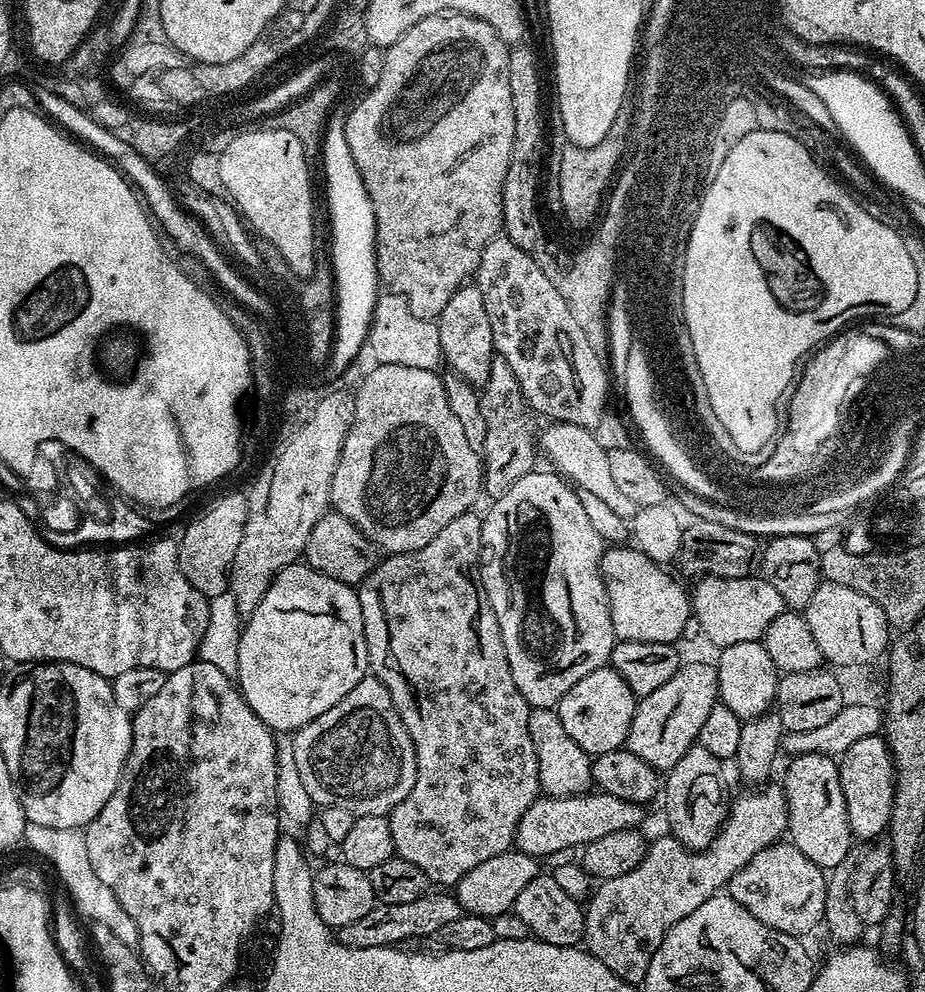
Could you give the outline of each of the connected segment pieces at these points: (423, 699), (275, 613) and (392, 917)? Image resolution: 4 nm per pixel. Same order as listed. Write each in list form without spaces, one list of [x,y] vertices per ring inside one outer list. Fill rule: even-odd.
[[[469,510],[458,518],[454,518],[454,522],[449,522],[443,530],[438,530],[438,534],[434,534],[434,538],[430,538],[430,542],[426,542],[426,546],[418,550],[385,555],[377,563],[374,573],[390,632],[391,663],[415,688],[422,715],[429,730],[429,740],[421,741],[416,745],[414,786],[410,794],[406,794],[406,798],[398,802],[398,806],[394,806],[387,815],[390,834],[394,838],[395,855],[402,857],[406,862],[414,862],[414,866],[421,868],[428,881],[436,886],[454,886],[466,873],[474,870],[474,866],[486,862],[486,858],[494,858],[498,854],[509,851],[516,839],[516,827],[522,814],[526,814],[528,807],[541,795],[538,758],[534,754],[534,742],[530,742],[530,722],[528,721],[530,705],[526,702],[526,698],[522,698],[518,686],[514,686],[514,674],[510,674],[510,662],[506,658],[506,646],[498,630],[498,618],[483,588],[480,587],[478,565],[484,521],[474,513],[475,511]]]
[[[297,562],[289,568],[282,569],[272,579],[270,590],[266,590],[262,602],[258,602],[258,606],[253,612],[247,613],[240,629],[240,641],[237,646],[238,674],[236,680],[239,690],[243,694],[245,702],[250,706],[250,710],[254,710],[254,714],[258,714],[258,718],[262,718],[262,722],[266,722],[266,726],[276,734],[292,734],[296,729],[314,722],[314,718],[326,714],[326,710],[330,710],[330,706],[338,706],[338,702],[342,702],[342,698],[346,698],[346,694],[350,694],[350,690],[354,690],[354,686],[358,686],[358,682],[362,682],[362,678],[369,675],[366,641],[362,628],[362,609],[359,606],[357,589],[353,585],[338,582],[338,578],[330,578],[318,570],[309,568],[303,562]]]
[[[436,890],[422,898],[414,898],[414,902],[398,902],[397,904],[377,903],[370,914],[362,914],[358,922],[350,922],[345,928],[339,929],[338,938],[344,944],[355,948],[390,948],[399,946],[406,938],[422,938],[440,933],[446,922],[454,922],[462,915],[460,903],[455,895],[444,890]]]

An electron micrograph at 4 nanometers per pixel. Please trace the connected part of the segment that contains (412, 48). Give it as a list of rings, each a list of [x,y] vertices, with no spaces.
[[[446,12],[438,16],[422,18],[422,22],[410,26],[410,30],[406,30],[406,34],[402,34],[402,38],[398,38],[398,42],[394,42],[388,49],[383,65],[384,76],[379,88],[363,93],[363,95],[357,99],[360,101],[353,106],[352,113],[349,111],[344,117],[346,146],[350,146],[350,154],[354,158],[354,166],[358,166],[358,174],[362,178],[362,182],[366,186],[366,194],[374,206],[374,218],[376,219],[376,275],[380,277],[381,285],[383,285],[393,297],[404,300],[406,306],[410,306],[410,310],[413,314],[423,320],[435,321],[442,314],[442,310],[446,310],[446,302],[450,302],[450,298],[454,298],[456,291],[473,279],[476,267],[480,264],[480,259],[482,258],[482,250],[498,235],[504,223],[504,215],[502,214],[502,186],[506,182],[506,170],[510,170],[510,158],[514,150],[514,98],[510,98],[509,51],[509,45],[505,44],[504,39],[496,33],[494,26],[490,26],[484,20],[467,16],[465,12]]]

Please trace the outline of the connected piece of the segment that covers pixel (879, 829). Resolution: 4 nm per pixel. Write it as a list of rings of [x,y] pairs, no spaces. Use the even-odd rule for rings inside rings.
[[[880,734],[861,738],[859,742],[854,742],[854,746],[846,749],[838,763],[842,798],[846,798],[846,818],[850,822],[853,837],[857,841],[875,841],[883,837],[890,822],[890,810],[894,806],[896,793],[896,768],[892,764],[888,741]]]

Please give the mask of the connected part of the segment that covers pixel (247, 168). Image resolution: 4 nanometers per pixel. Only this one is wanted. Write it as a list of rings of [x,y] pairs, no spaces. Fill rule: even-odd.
[[[263,126],[257,127],[257,132],[244,132],[236,134],[233,141],[226,146],[224,152],[219,155],[221,168],[221,184],[220,188],[223,191],[228,191],[228,196],[233,200],[236,212],[246,221],[247,227],[251,229],[256,236],[267,238],[267,240],[277,240],[277,245],[284,252],[284,256],[289,256],[294,261],[295,265],[304,267],[310,264],[310,241],[317,235],[318,228],[312,221],[312,180],[308,177],[308,164],[310,158],[302,150],[302,142],[298,142],[298,138],[294,138],[294,134],[288,133],[287,130],[274,130],[273,128],[266,128]]]

